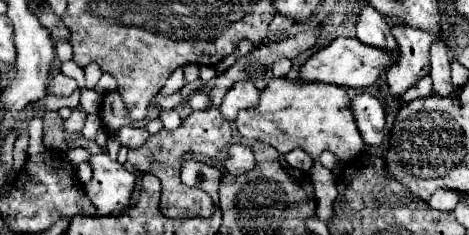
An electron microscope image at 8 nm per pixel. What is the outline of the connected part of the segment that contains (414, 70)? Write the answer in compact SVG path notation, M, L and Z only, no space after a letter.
M394 25L392 35L398 43L400 55L396 65L388 69L388 85L394 97L400 97L406 89L410 89L418 79L422 79L430 71L430 45L442 37L446 39L448 33L440 31L438 35L414 29L408 25Z

